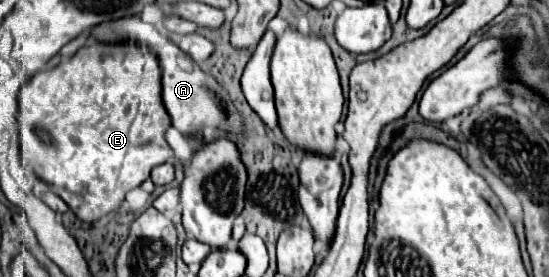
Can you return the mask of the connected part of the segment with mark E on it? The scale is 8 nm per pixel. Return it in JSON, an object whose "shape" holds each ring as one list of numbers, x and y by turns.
{"shape":[[96,43,82,47,58,67,36,73,20,91,18,135,22,165,30,167,38,179,52,185,78,219,88,223,98,221,118,209,124,195,142,185,156,165,174,159,174,151,164,139,170,117,164,111,160,93,160,67,148,49,136,49,136,45,116,49,116,45]]}

